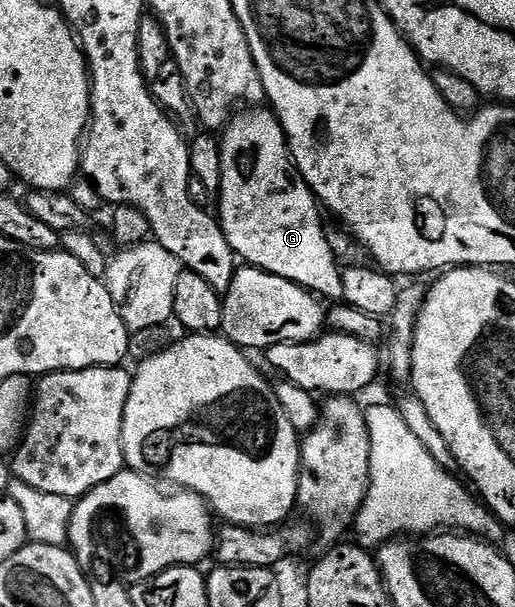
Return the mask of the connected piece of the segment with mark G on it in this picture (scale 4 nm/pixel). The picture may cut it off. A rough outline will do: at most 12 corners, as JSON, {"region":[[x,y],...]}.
{"region":[[276,115],[219,140],[240,259],[344,301],[322,209]]}

